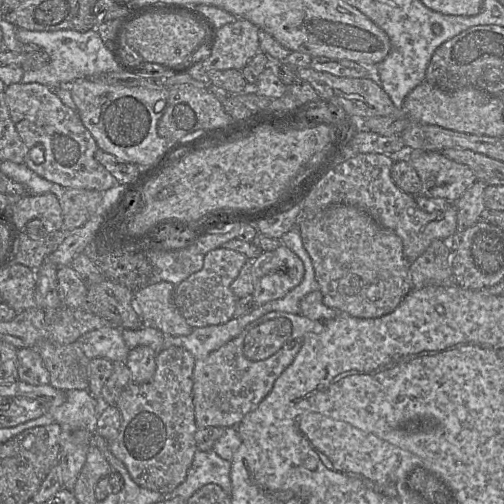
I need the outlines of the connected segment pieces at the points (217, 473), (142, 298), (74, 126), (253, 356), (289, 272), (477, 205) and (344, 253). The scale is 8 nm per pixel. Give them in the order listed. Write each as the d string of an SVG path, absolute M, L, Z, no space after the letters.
M197 449L187 471L186 479L173 491L163 493L163 500L181 497L188 500L198 489L214 483L229 496L231 493L231 461L222 459L216 452Z
M160 281L133 291L132 306L144 326L156 328L163 334L187 336L194 328L176 307L174 289L172 283Z
M13 83L5 88L10 118L24 145L24 164L40 177L63 186L106 191L118 185L94 157L98 146L76 111L64 105L54 90L40 83Z
M268 312L249 323L237 337L211 352L207 357L197 359L193 368L192 386L194 417L197 427L237 427L244 416L255 409L269 394L275 380L293 362L306 335L318 333L323 327L323 321L310 320L301 314Z
M283 244L273 251L263 251L252 265L255 308L282 298L300 284L304 276L302 261Z
M475 181L455 203L457 212L457 231L463 231L480 220L484 211L483 194L486 185Z
M337 204L319 212L312 219L298 223L303 246L307 251L323 296L323 304L355 318L378 318L391 313L412 289L410 264L403 254L401 238L377 223L367 212L357 207Z

